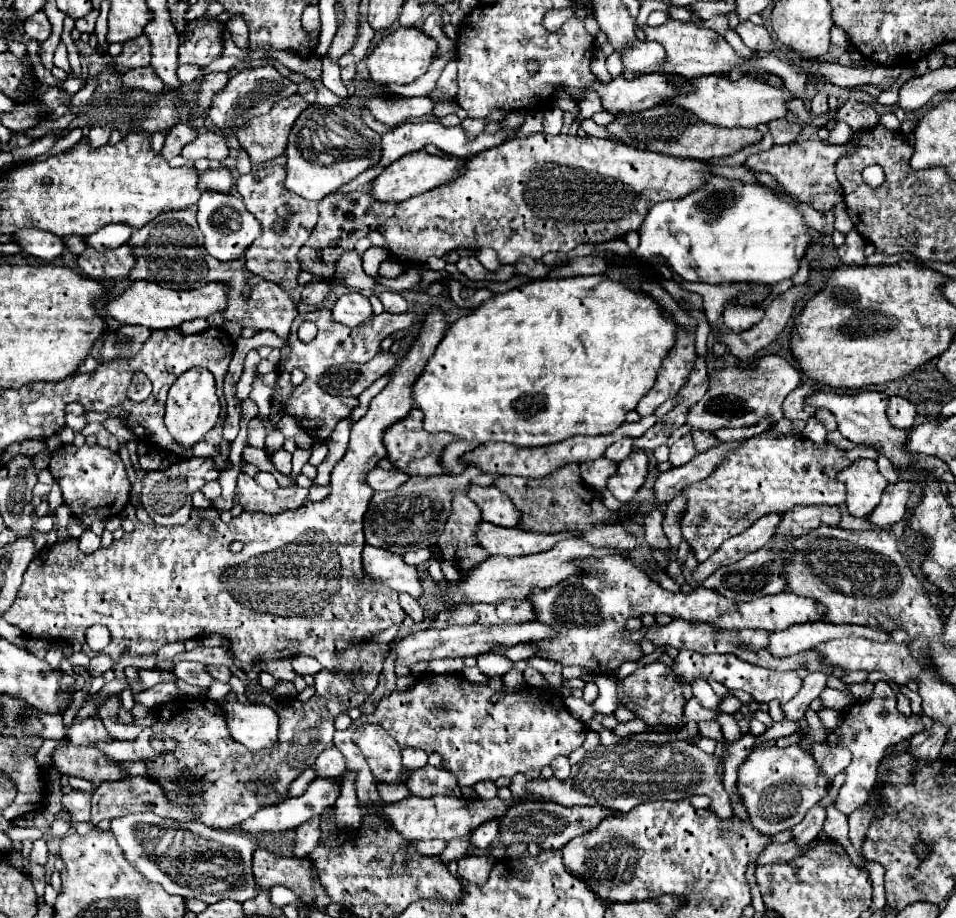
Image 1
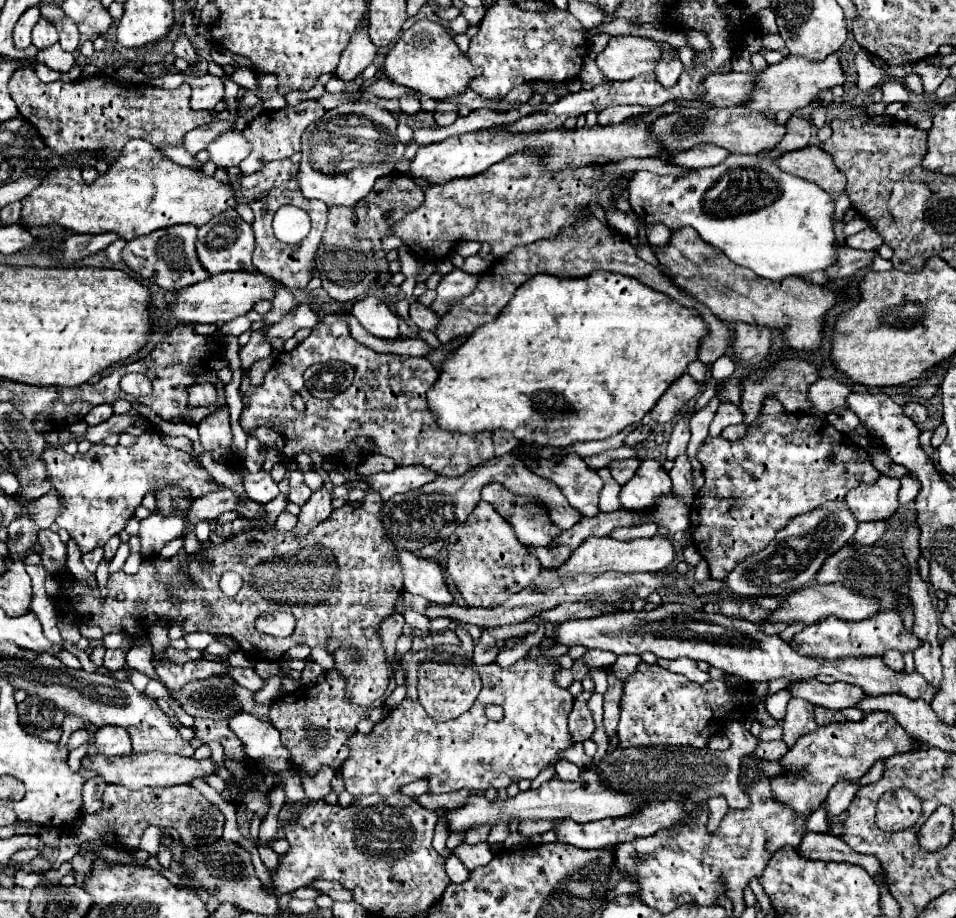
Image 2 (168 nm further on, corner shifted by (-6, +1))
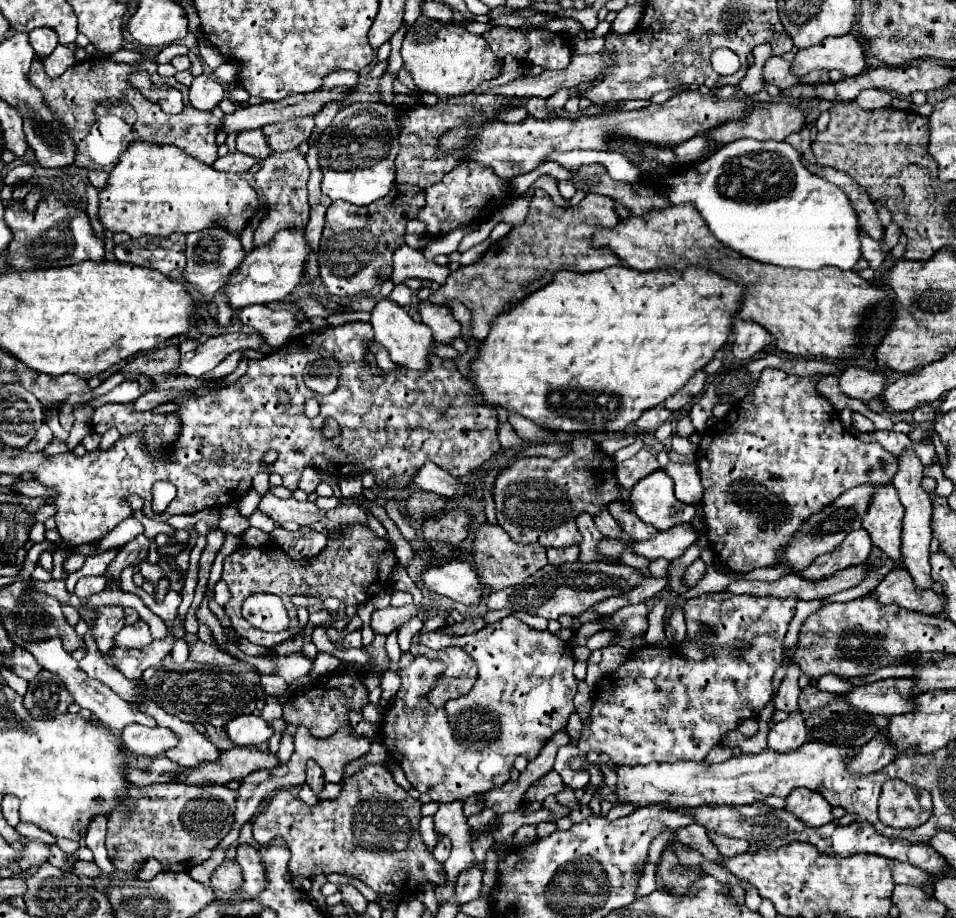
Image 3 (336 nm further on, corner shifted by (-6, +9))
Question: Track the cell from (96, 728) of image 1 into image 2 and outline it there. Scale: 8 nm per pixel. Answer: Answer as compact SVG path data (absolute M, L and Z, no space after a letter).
M102 726L96 732L96 748L104 756L130 756L132 740L130 734L120 726Z

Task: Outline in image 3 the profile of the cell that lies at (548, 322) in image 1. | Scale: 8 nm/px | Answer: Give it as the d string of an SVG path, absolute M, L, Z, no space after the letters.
M612 266L602 268L594 272L568 272L560 270L554 274L552 282L540 288L538 292L532 292L516 308L502 312L492 320L490 334L480 342L476 358L470 362L470 370L474 374L474 386L480 396L480 404L488 406L502 406L510 414L520 414L540 428L546 430L564 430L564 432L622 432L628 428L634 420L640 418L640 414L648 408L654 408L662 404L668 396L678 392L688 378L704 368L714 354L726 344L730 328L732 328L732 314L738 310L742 296L742 288L736 282L730 282L714 272L702 270L702 268L688 268L686 274L678 270L656 270L656 272L640 272L624 266Z

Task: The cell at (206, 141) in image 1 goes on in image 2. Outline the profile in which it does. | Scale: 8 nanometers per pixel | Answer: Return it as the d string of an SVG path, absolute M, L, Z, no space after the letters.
M226 132L208 146L208 152L214 164L230 168L238 166L252 152L252 144L248 144L248 140L238 132Z

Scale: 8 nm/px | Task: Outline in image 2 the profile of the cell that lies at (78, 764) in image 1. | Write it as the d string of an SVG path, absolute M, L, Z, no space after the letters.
M146 752L146 754L134 754L134 756L100 756L96 754L94 758L84 758L82 762L84 768L90 768L98 772L108 784L122 784L130 790L140 790L144 786L150 788L170 788L176 784L190 784L196 778L206 778L210 774L216 774L216 764L208 760L194 760L194 758L182 758L182 756L172 756L164 752Z

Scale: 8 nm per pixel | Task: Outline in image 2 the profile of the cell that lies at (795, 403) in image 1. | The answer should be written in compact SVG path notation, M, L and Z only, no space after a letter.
M820 378L816 384L810 386L808 398L812 402L812 414L818 418L824 418L830 410L844 408L848 392L852 392L852 386L838 378Z

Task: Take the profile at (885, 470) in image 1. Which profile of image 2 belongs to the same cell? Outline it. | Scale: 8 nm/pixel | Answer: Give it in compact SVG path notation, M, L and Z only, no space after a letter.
M904 476L902 478L902 488L900 488L900 504L908 504L918 496L920 490L920 482L914 476Z

